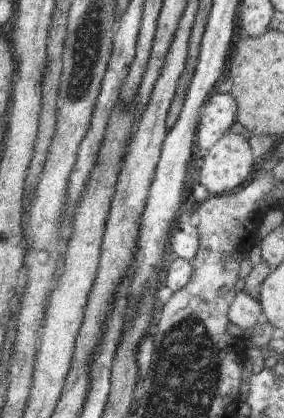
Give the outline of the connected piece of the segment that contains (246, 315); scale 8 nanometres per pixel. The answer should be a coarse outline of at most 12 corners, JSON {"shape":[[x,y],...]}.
{"shape":[[245,290],[235,295],[228,320],[243,331],[262,321],[261,303]]}

